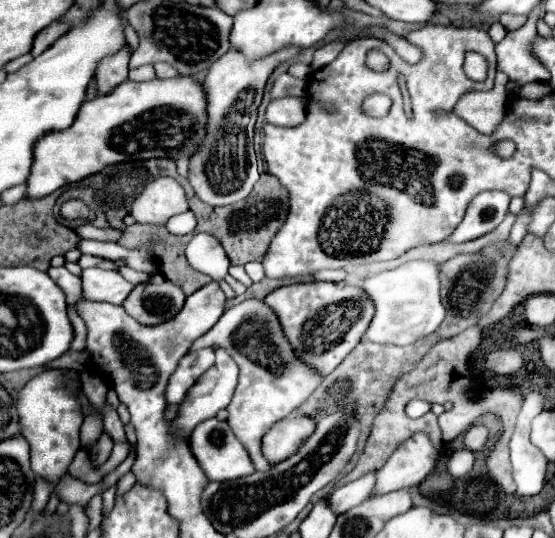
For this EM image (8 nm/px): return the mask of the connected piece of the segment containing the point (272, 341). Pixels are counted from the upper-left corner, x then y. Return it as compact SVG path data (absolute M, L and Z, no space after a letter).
M244 300L228 308L220 316L216 326L210 328L192 344L192 350L198 350L198 344L224 348L238 364L240 378L234 396L226 406L228 410L226 422L232 428L234 436L248 450L254 468L268 470L270 464L264 460L260 452L262 436L272 428L272 424L288 418L288 414L294 408L298 408L310 396L310 392L322 382L322 376L316 376L316 372L310 372L310 368L304 368L304 364L300 364L296 356L292 356L292 348L288 348L288 342L280 332L280 322L276 320L276 314L260 300Z

